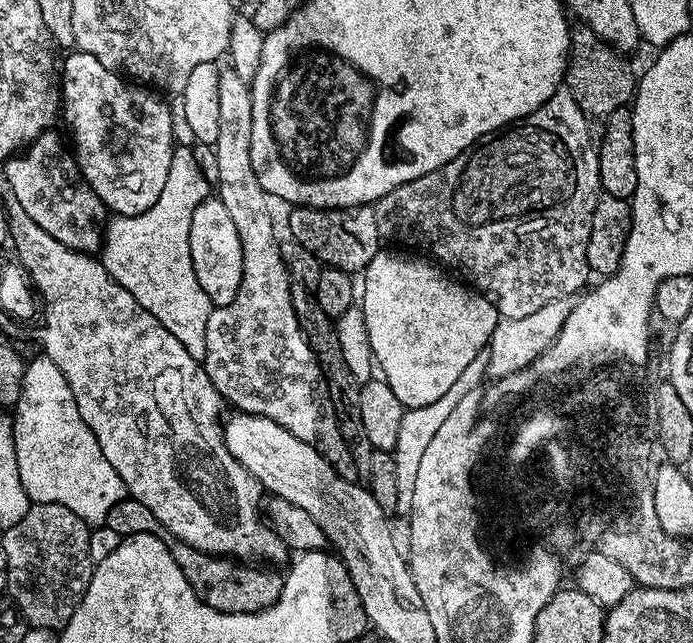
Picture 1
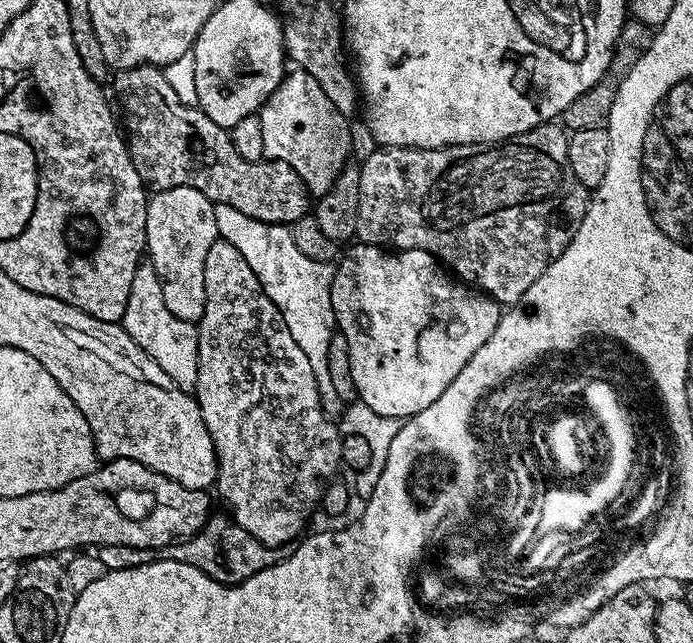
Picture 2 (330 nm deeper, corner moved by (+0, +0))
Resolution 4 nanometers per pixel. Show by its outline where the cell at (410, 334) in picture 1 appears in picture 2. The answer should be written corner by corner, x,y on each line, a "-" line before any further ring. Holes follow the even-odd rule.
359,242
349,248
352,249
349,252
347,249
336,264
332,305
336,327
348,343
357,397
370,406
370,410
378,410
383,416
413,416
426,410
426,406
430,406
430,402
458,378
462,366
474,358
486,338
494,336
494,326
498,326
502,315
501,305
491,296
485,296
442,270
436,257
426,250
388,251

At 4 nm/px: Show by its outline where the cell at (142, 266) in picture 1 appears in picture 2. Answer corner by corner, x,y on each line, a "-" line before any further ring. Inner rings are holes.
151,262
140,263
138,270
134,274
134,282
130,285
130,298
126,302
126,314
122,321
122,327
128,331
130,338
134,338
136,345
150,359
158,362
158,366
162,366
162,370
166,370
166,374
170,374
170,378
176,383
178,388
185,390
195,389
198,382
199,327
191,320
183,320
174,314
170,314
170,310
166,306
166,298
162,298
162,282
158,278
158,274

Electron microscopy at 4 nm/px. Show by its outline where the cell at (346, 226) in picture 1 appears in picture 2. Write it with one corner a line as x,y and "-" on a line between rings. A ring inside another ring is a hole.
143,64
137,68
125,68
117,71
115,76
116,96
120,99
121,110
124,111
122,124
126,129
128,153
134,162
134,170
138,170
142,182
152,192
190,186
206,194
206,198
215,205
234,206
234,210
246,214
246,218
254,218
267,224
290,226
298,222
298,218
309,215
314,200
306,182
298,178
298,170
294,170
294,166
281,160
265,158
260,161
247,161
242,158
235,149
229,129
210,122
210,118
205,112
201,112
199,107
191,108
183,104
157,65

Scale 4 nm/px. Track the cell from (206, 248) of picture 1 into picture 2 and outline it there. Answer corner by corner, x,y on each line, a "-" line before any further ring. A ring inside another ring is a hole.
178,186
170,190
152,192
148,198
146,210
146,256
154,266
158,278
162,282
162,298
166,298
166,306
170,314
183,320
198,322
206,306
206,286
204,271
206,270
206,253
216,241
216,205
198,190
190,186

